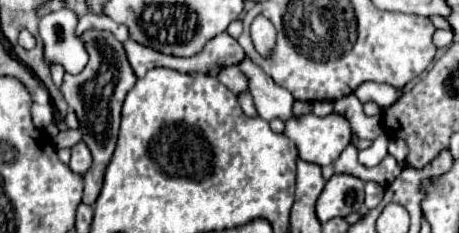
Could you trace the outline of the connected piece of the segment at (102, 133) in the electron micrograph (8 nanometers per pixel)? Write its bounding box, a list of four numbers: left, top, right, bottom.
[63,31,137,205]

